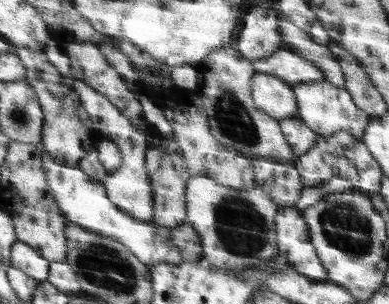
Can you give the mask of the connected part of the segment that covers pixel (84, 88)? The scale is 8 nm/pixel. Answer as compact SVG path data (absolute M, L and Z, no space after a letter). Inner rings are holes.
M75 80L75 90L81 98L81 102L88 111L93 127L98 129L99 138L114 141L119 148L125 152L123 164L116 171L106 174L102 184L107 189L109 200L115 202L125 214L140 220L141 222L152 222L154 217L153 196L151 196L151 185L146 169L146 150L148 134L139 130L129 118L125 117L120 109L116 108L103 93L97 92L92 86L84 84L81 80Z

